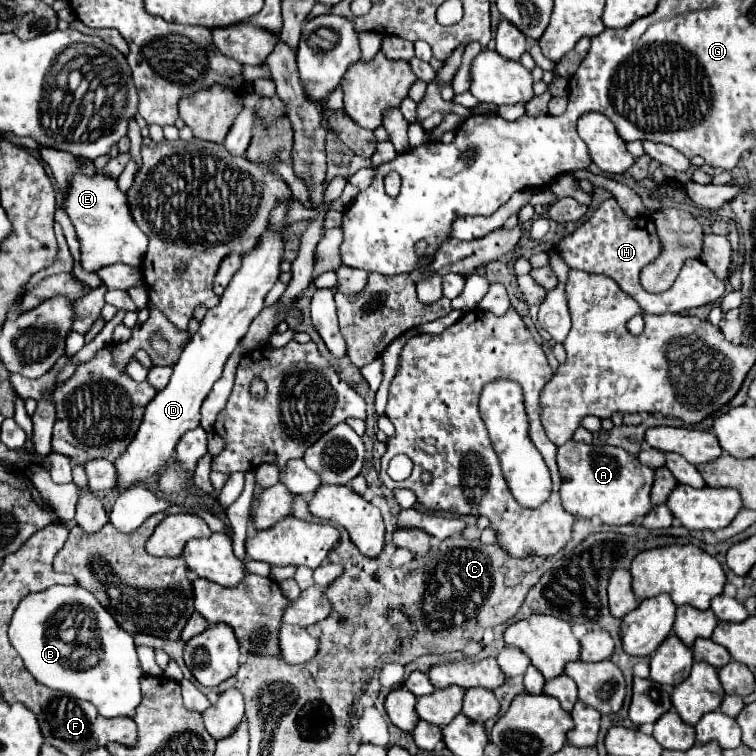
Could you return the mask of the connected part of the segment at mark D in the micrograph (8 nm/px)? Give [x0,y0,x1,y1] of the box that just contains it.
[115,202,287,488]

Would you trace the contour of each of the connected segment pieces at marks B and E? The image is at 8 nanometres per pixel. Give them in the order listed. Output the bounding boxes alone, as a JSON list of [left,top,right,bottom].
[[9,586,143,718],[63,172,147,272]]

